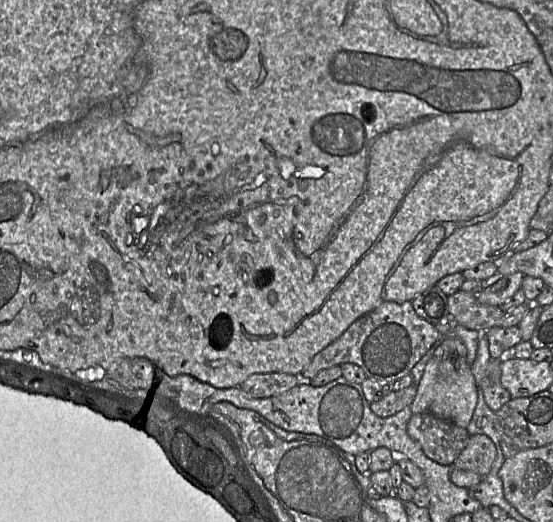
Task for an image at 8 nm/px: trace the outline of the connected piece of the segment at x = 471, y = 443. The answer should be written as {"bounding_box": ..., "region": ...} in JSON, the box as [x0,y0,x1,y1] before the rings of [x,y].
{"bounding_box":[453,434,496,476],"region":[[[485,434],[471,435],[453,467],[486,476],[496,459],[496,447]]]}

